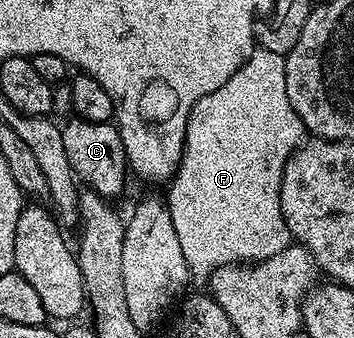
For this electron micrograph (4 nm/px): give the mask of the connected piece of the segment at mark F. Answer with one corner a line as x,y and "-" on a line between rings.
260,49
254,50
249,60
237,70
235,77
231,77
231,81
227,81
227,85
215,89
215,93
203,97
194,105
189,124
187,125
187,133
185,134
185,152
181,158
177,174
173,176
167,187
167,190
169,190
169,195
167,194
169,212
173,218
175,233
179,233
179,246
183,249
183,257
189,266
190,276
197,277
197,275
202,275
202,277
208,277
214,271
219,270
220,267
260,263
262,259
275,257
275,253
279,253
291,246
291,236
287,229
287,221
283,221
281,182
283,181
283,169
287,165
287,161
293,156
294,151
301,146
302,142
303,128
301,119
295,113
295,109
287,97
285,56
279,53
271,53

